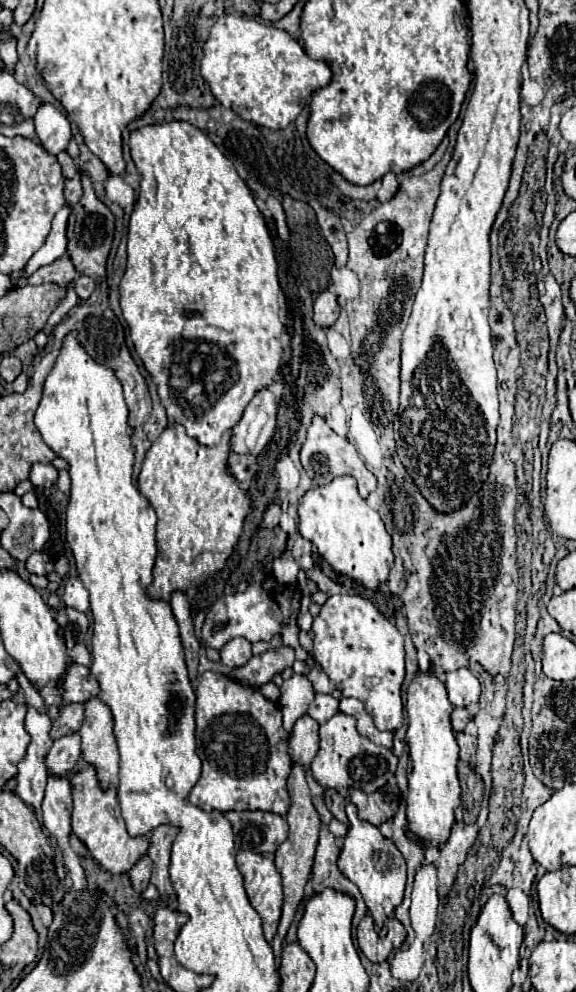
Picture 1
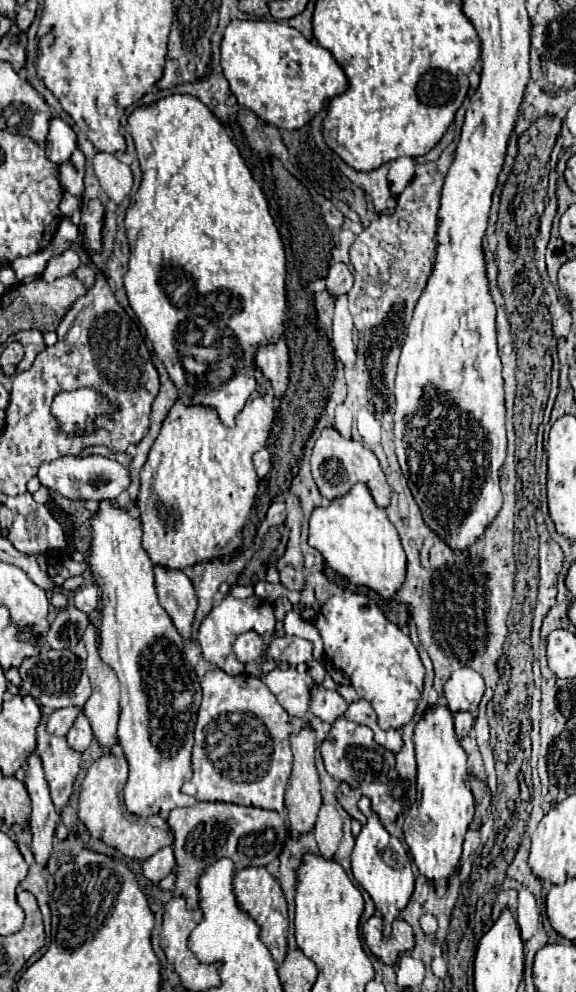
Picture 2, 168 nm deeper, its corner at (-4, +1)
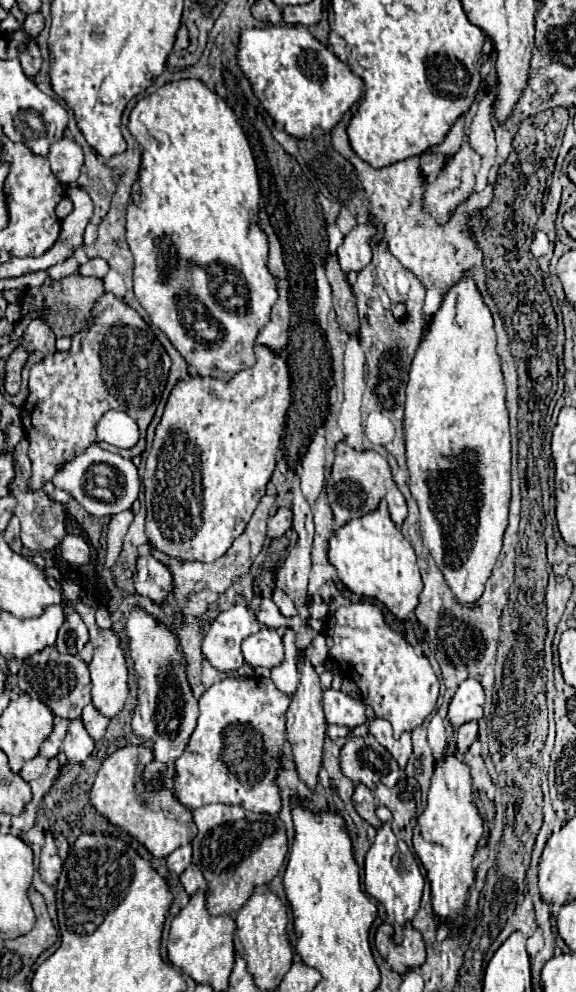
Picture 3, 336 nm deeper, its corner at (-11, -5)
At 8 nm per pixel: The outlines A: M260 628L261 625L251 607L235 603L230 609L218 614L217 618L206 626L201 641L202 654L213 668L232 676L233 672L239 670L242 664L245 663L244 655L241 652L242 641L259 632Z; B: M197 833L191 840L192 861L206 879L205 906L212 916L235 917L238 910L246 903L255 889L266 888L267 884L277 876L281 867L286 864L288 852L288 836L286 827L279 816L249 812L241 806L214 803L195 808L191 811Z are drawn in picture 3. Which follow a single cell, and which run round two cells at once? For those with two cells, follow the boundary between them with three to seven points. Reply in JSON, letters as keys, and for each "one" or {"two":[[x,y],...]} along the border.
{"A":"one","B":"one"}

